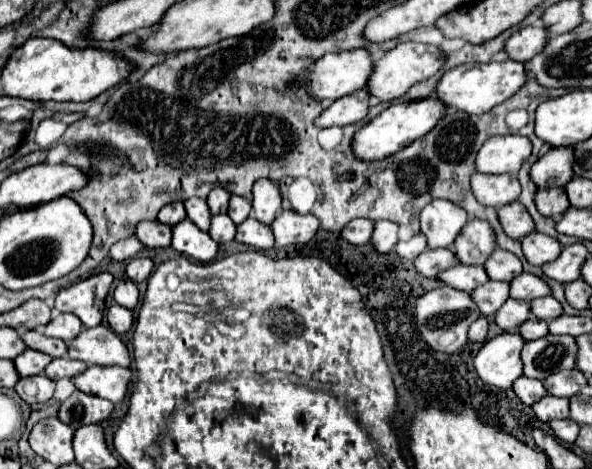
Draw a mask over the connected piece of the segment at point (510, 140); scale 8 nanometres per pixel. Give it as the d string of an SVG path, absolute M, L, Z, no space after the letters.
M493 136L475 156L475 170L481 174L517 174L529 154L531 142L525 136Z

